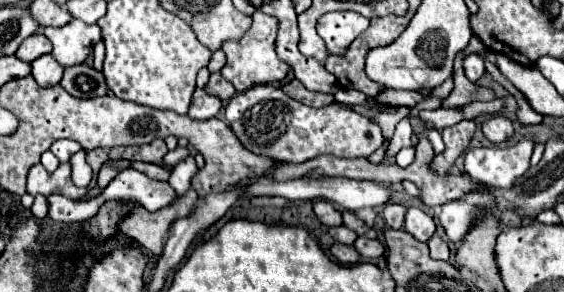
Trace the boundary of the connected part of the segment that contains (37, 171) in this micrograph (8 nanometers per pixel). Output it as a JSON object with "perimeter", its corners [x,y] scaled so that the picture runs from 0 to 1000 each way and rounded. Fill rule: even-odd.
{"perimeter":[[[73,558],[59,565],[48,592],[48,661],[51,668],[90,668],[90,661],[105,661],[105,668],[115,668],[115,675],[126,675],[126,661],[137,661],[137,682],[147,675],[154,661],[158,640],[151,647],[137,647],[129,627],[126,627],[126,572],[122,558],[115,565],[105,565],[94,592],[83,592],[76,579]]]}

